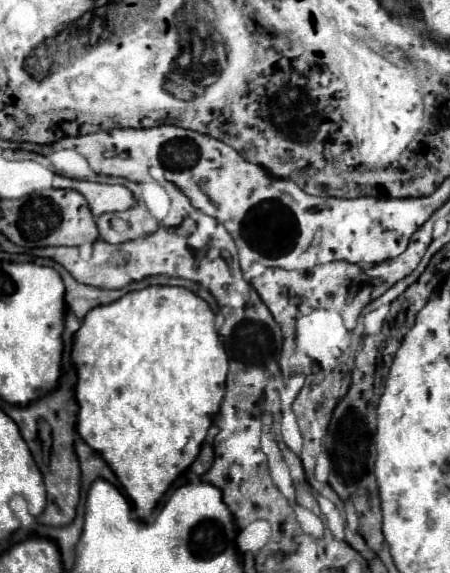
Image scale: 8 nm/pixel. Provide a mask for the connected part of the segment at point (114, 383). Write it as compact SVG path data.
M145 287L141 291L131 291L125 297L121 297L119 301L113 301L109 305L101 305L95 307L87 313L87 317L83 319L81 329L75 333L75 343L73 343L73 351L71 351L71 359L77 367L77 401L79 401L79 415L77 415L77 431L83 437L83 441L93 447L95 451L99 451L103 455L103 459L109 463L109 467L115 471L115 475L119 477L123 489L127 491L129 499L135 503L137 515L139 517L149 517L151 511L155 509L157 501L161 499L161 495L169 489L169 485L195 461L195 457L199 455L201 443L207 437L207 431L213 423L213 417L217 415L217 409L221 405L223 393L225 393L225 377L227 377L227 353L219 341L219 335L215 331L213 325L213 311L211 307L197 297L195 293L191 293L189 289L183 287Z

